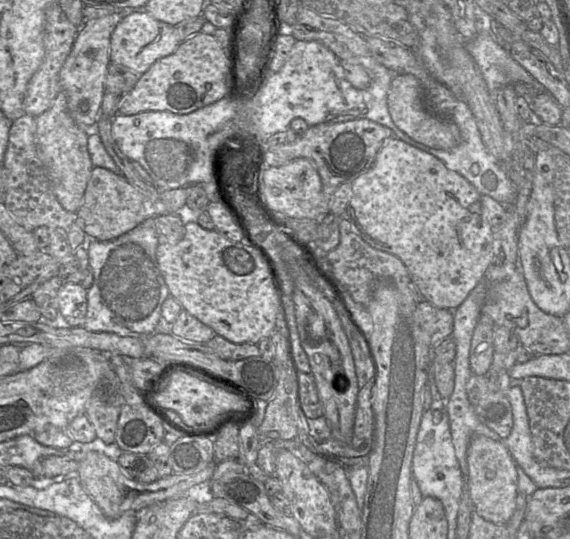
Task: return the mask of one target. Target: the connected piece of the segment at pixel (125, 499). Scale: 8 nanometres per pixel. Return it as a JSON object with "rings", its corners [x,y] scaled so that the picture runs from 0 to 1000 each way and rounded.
{"rings":[[[153,837],[140,844],[137,878],[146,907],[172,937],[184,959],[205,963],[225,948],[244,950],[300,926],[326,924],[328,913],[351,898],[367,898],[377,874],[377,859],[367,859],[358,870],[337,879],[309,879],[253,898],[230,891],[205,859],[170,837]]]}

